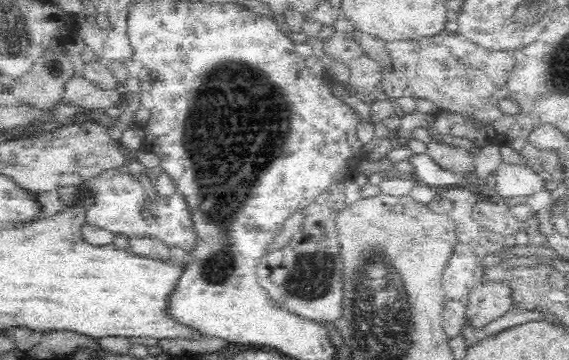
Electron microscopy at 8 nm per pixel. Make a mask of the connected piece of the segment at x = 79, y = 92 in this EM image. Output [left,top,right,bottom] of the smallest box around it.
[64,77,121,109]

